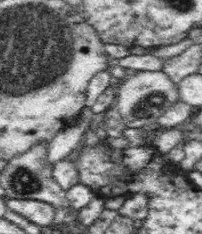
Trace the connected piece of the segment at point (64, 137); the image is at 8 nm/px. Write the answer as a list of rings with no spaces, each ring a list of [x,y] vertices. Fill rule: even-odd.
[[[84,107],[79,114],[82,117],[79,123],[56,133],[46,147],[46,161],[49,164],[55,165],[81,144],[86,128],[90,125],[94,114],[90,107]]]

